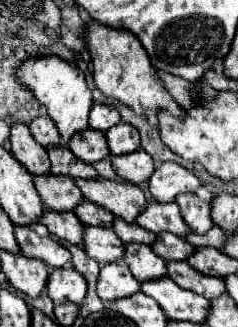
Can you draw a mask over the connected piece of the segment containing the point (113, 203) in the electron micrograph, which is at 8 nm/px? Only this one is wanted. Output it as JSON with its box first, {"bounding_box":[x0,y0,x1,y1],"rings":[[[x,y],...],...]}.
{"bounding_box":[75,177,147,223],"rings":[[[97,177],[95,181],[75,181],[83,191],[85,199],[109,209],[115,217],[127,223],[135,223],[139,213],[147,209],[143,191],[131,183],[115,183]]]}

